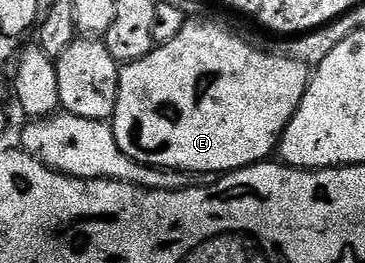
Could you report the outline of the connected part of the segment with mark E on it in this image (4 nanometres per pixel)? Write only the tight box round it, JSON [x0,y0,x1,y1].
[110,20,309,176]

